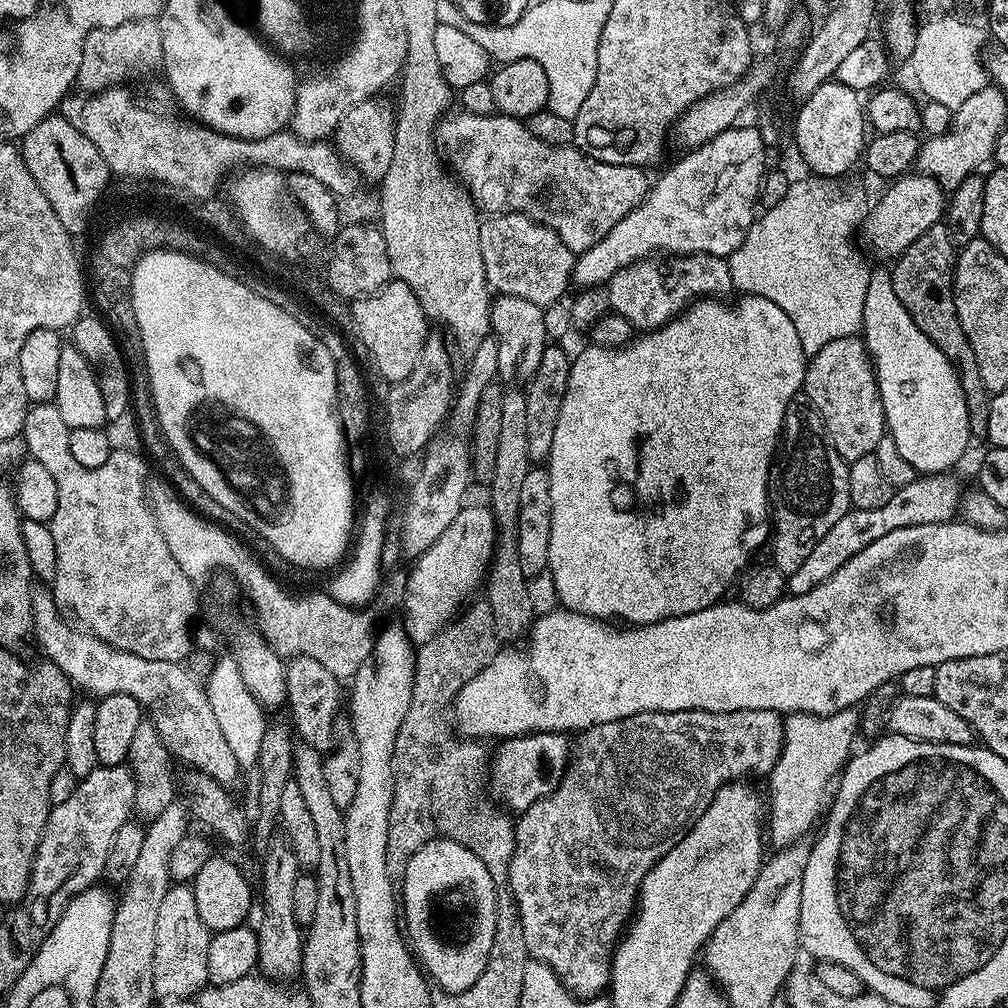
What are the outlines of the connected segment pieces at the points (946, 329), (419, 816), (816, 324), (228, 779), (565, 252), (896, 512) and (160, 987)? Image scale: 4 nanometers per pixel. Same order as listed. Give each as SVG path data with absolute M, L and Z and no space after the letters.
M943 223L930 226L922 238L910 242L901 256L896 257L891 265L894 294L898 294L898 302L906 306L906 314L914 318L914 326L946 354L953 370L959 373L961 388L965 394L966 406L969 410L969 426L973 437L984 438L988 435L988 402L990 394L984 389L982 378L978 374L978 364L974 352L970 350L970 342L962 330L962 322L958 322L956 307L952 301L952 273L958 255L957 245L953 244L947 227Z
M488 607L471 608L461 611L451 626L441 628L437 639L429 638L425 644L419 645L416 653L410 710L406 710L406 718L402 718L398 738L394 738L392 759L394 802L390 806L390 824L386 834L386 870L390 873L393 884L397 886L404 881L406 862L410 862L412 855L431 840L453 840L466 846L466 850L478 854L478 858L486 862L486 870L490 870L498 886L508 883L508 871L516 845L516 826L513 817L503 807L495 808L488 801L489 793L486 789L490 784L490 752L484 749L487 747L479 739L465 738L457 734L449 717L448 720L444 717L447 712L449 715L456 695L460 693L460 687L468 681L468 677L476 676L484 669L498 644Z
M815 174L807 178L809 180L793 179L786 190L786 198L782 198L778 206L763 209L753 219L746 238L742 238L742 244L727 257L727 262L733 289L745 296L761 296L780 307L786 318L794 322L805 357L811 358L822 346L861 331L870 264L860 257L852 241L855 236L857 239L866 215L863 194L852 184L840 185L841 181L836 178L821 178Z
M49 591L33 593L32 605L35 643L40 644L49 663L58 666L75 687L82 687L88 691L85 693L98 698L128 694L146 708L156 704L172 708L172 716L155 717L154 723L163 738L163 745L175 759L188 762L189 767L205 772L225 786L232 786L242 776L234 750L230 750L226 737L218 727L205 687L196 682L183 663L140 658L126 651L118 651L85 631L78 632L62 618L63 613L55 595Z
M521 212L492 214L480 225L480 249L486 282L493 293L526 298L539 308L560 300L572 284L576 256L545 224Z
M951 471L940 472L936 475L917 475L914 482L906 486L895 489L890 499L883 506L877 506L874 510L862 510L861 508L849 508L834 526L823 536L822 542L810 550L810 554L802 561L802 566L798 570L787 573L786 588L793 596L806 594L806 590L814 590L838 566L846 566L858 550L866 550L870 542L878 542L890 530L902 530L906 526L926 526L927 524L949 523L960 511L960 501L962 499L962 487L960 480Z
M176 882L166 890L162 906L158 909L158 922L154 929L154 993L157 997L192 998L207 988L206 950L210 933L202 918L198 918L198 906L194 903L191 887L184 882Z

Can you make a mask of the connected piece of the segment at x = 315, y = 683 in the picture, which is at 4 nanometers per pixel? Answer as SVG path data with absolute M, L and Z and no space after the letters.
M309 656L291 657L284 669L284 677L288 695L286 708L292 711L290 724L295 735L317 752L327 753L334 743L336 722L342 712L341 681L334 674L330 674L330 670L326 670L326 666L320 665L316 659Z

